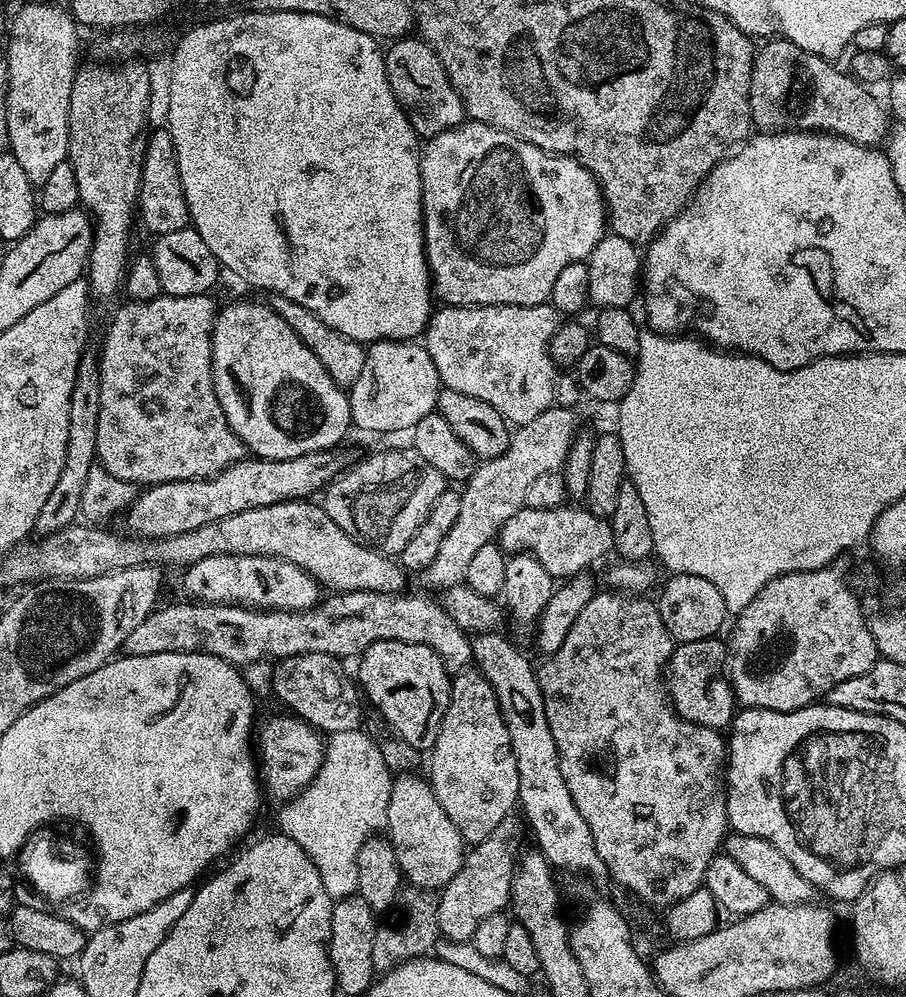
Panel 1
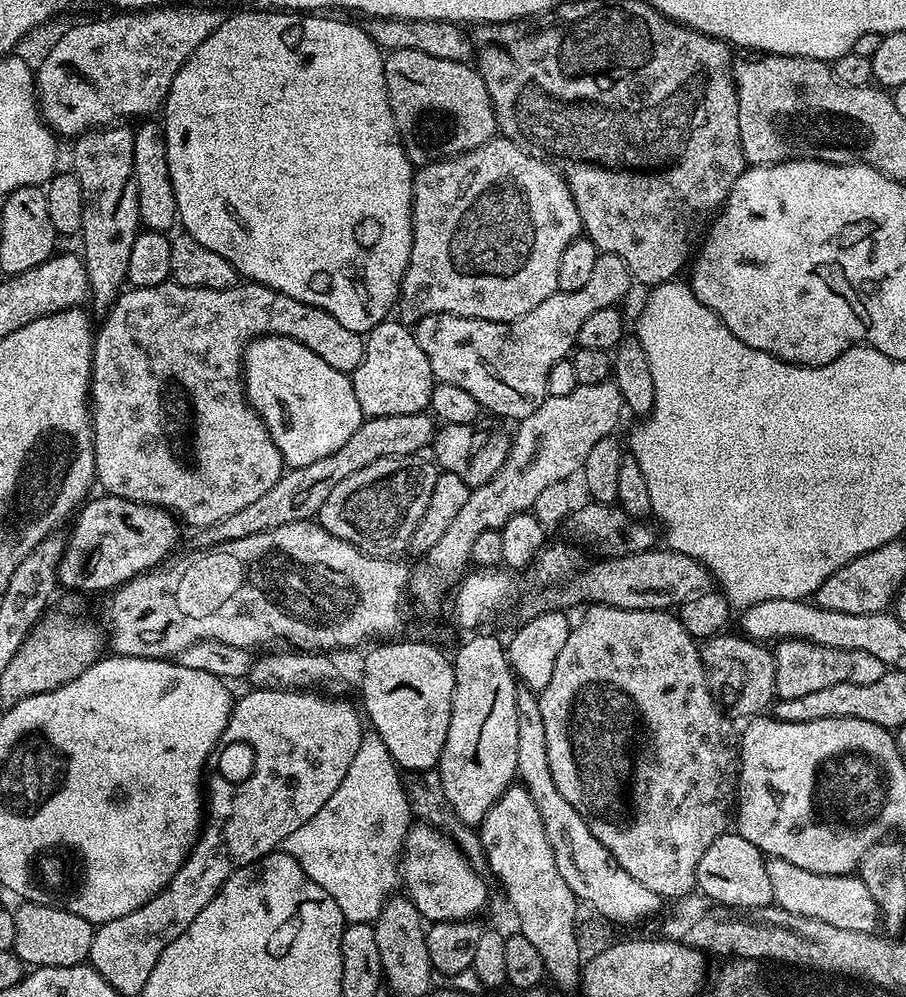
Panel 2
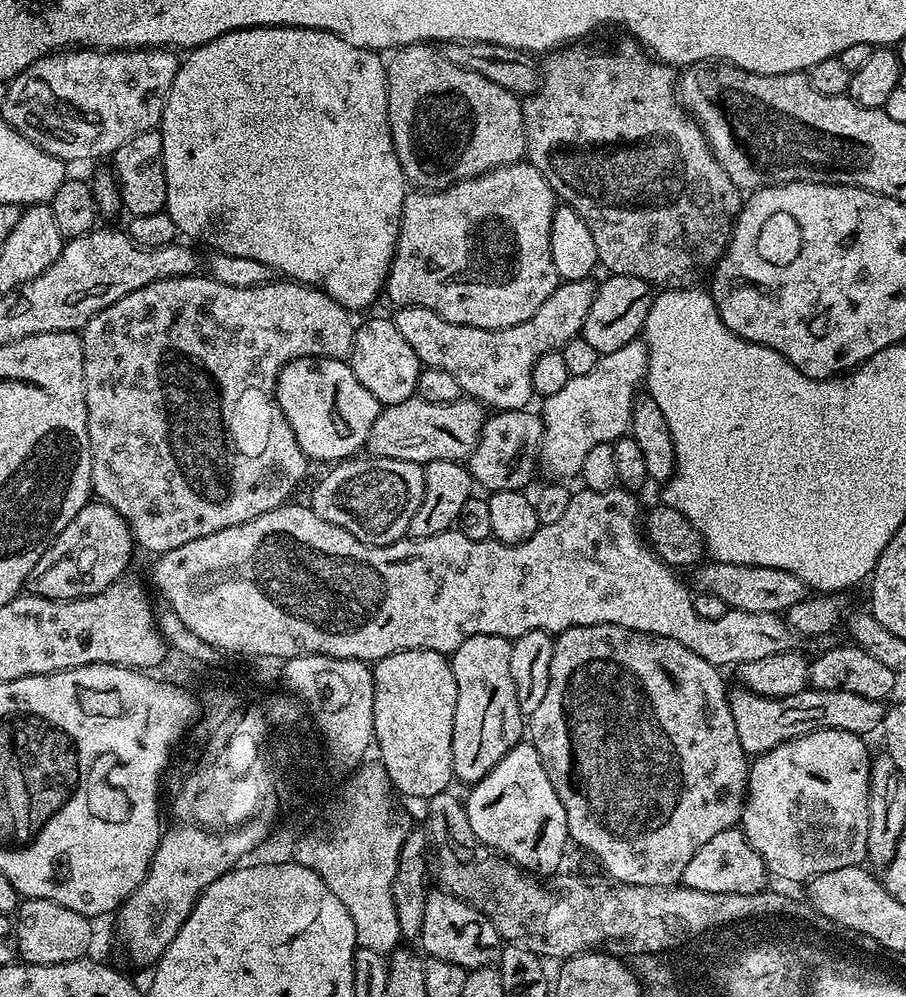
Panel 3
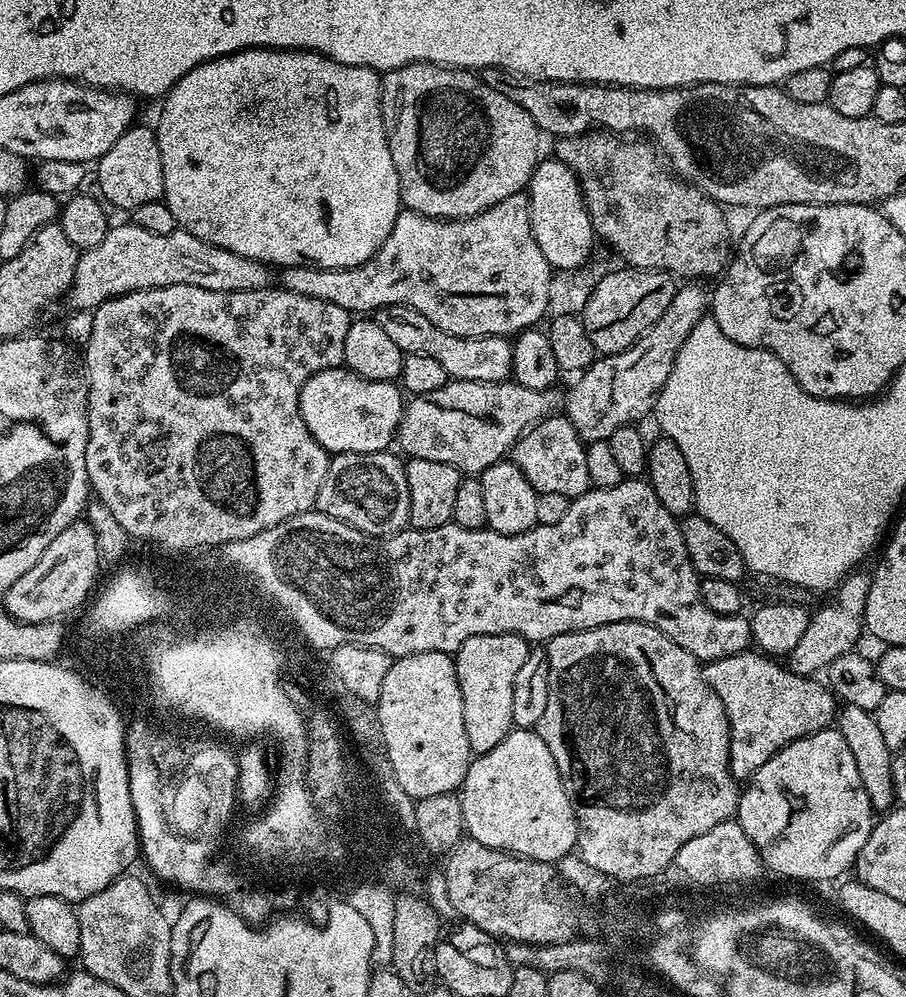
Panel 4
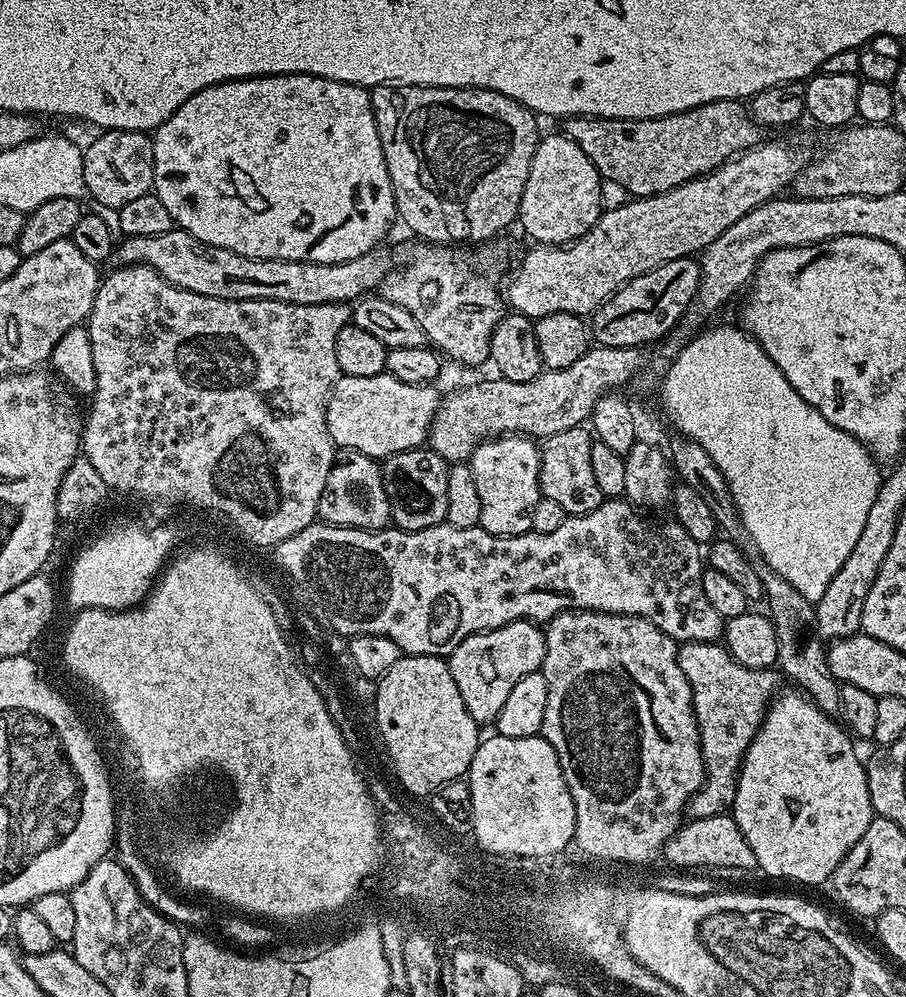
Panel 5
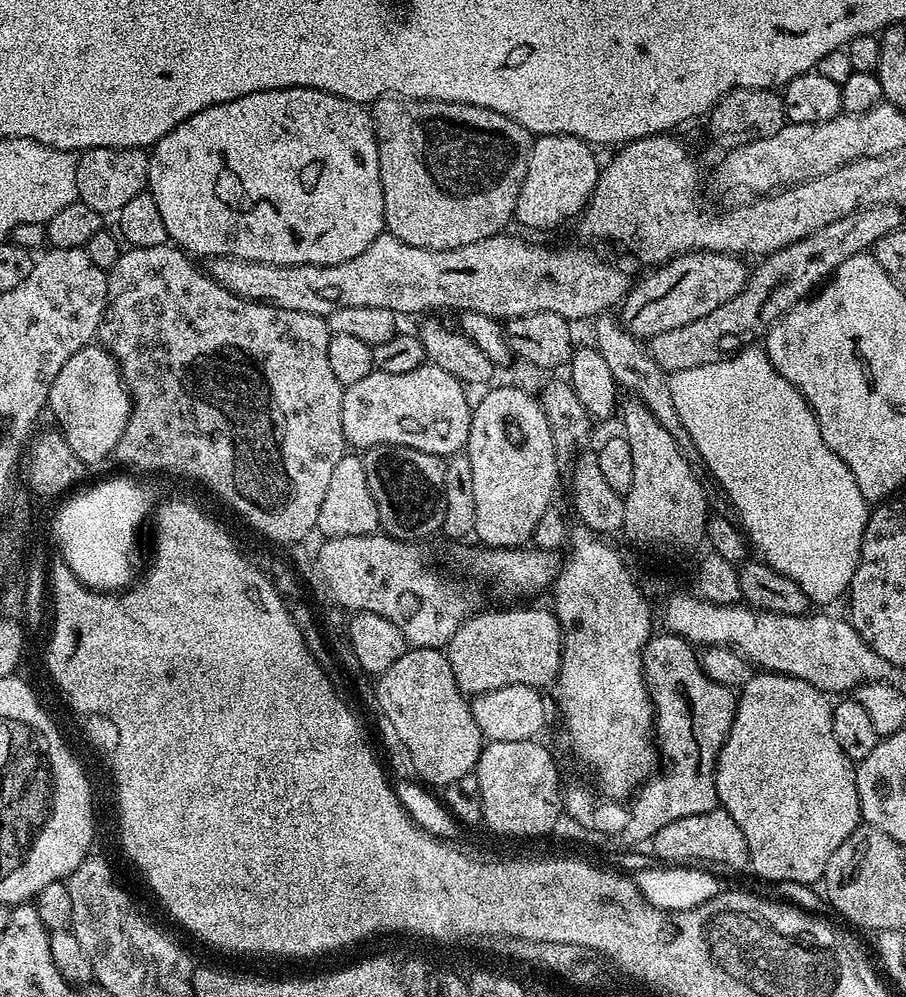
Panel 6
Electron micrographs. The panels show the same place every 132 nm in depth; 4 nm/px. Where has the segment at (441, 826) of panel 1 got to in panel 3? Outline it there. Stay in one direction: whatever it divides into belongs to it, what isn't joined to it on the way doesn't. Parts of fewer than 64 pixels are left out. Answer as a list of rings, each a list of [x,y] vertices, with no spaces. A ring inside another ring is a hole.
[[[432,890],[426,898],[418,944],[428,951],[431,959],[445,960],[459,968],[471,970],[491,965],[493,953],[501,947],[502,941],[496,927],[477,908],[449,892]]]

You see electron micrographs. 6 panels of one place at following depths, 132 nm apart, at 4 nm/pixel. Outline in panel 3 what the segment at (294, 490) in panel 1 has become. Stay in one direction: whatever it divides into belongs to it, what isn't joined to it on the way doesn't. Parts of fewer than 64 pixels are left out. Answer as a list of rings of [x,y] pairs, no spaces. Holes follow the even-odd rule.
[[[99,502],[86,503],[82,510],[78,510],[78,514],[74,514],[74,518],[70,518],[66,530],[52,539],[52,545],[45,550],[42,558],[38,558],[34,570],[30,570],[28,575],[27,591],[33,596],[51,600],[80,600],[84,596],[98,594],[123,577],[120,575],[127,570],[128,563],[132,560],[132,548],[134,549],[132,532],[118,510]]]

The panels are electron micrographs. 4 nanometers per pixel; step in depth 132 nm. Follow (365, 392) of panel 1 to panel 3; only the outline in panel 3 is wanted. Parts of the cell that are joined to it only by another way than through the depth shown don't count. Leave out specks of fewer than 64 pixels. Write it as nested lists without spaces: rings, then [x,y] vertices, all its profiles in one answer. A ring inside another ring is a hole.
[[[395,319],[368,320],[355,329],[352,338],[352,355],[350,363],[354,378],[374,394],[376,401],[382,405],[401,404],[416,396],[416,383],[420,377],[421,363],[414,346],[398,334]]]

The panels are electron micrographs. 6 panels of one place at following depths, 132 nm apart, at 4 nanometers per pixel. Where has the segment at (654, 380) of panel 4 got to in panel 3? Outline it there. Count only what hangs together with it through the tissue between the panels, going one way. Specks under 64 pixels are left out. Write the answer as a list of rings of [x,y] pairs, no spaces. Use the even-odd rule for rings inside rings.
[[[637,338],[630,341],[613,352],[605,352],[600,361],[590,370],[590,374],[581,376],[569,376],[566,386],[558,390],[558,394],[550,394],[543,397],[544,412],[544,437],[540,443],[539,463],[549,472],[552,478],[568,478],[564,476],[579,477],[582,470],[582,461],[586,454],[590,454],[591,448],[599,444],[612,444],[629,431],[632,423],[632,403],[636,400],[638,389],[642,381],[648,375],[648,347],[643,339]]]

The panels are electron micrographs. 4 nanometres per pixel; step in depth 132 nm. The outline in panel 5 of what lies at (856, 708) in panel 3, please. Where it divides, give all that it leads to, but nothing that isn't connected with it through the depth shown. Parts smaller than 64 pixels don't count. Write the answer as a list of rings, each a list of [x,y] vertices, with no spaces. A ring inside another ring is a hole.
[[[684,642],[676,653],[692,691],[692,709],[704,759],[704,785],[688,799],[687,815],[693,820],[725,815],[731,809],[740,777],[740,763],[758,734],[769,705],[777,695],[782,676],[772,668],[754,670],[733,660],[723,643]]]

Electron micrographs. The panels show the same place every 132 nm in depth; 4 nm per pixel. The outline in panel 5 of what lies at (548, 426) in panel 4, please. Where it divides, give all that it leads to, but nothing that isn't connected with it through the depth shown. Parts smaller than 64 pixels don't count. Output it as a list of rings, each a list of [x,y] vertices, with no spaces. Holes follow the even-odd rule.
[[[581,426],[547,437],[540,448],[540,494],[554,498],[554,502],[558,502],[558,506],[562,506],[562,510],[566,510],[569,516],[590,514],[590,510],[598,510],[598,506],[602,506],[606,499],[602,490],[598,490],[590,463],[593,443],[593,433]]]

